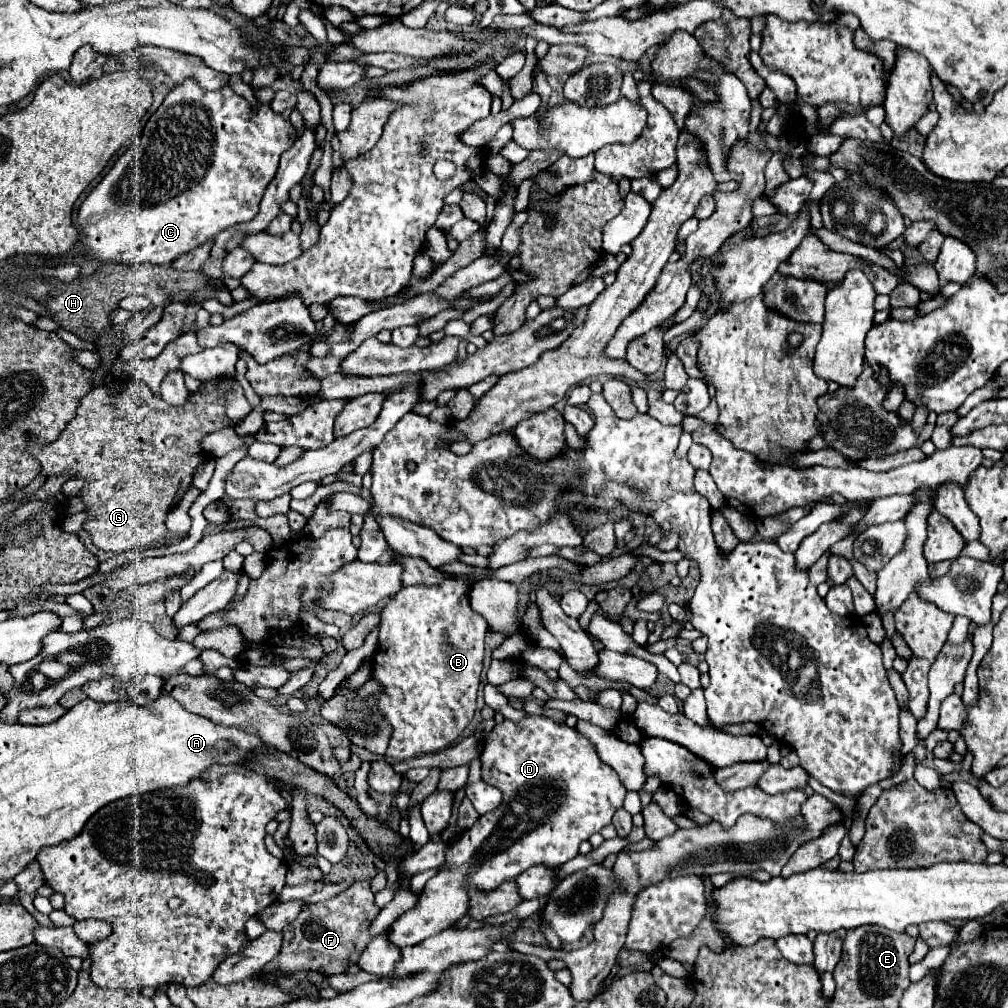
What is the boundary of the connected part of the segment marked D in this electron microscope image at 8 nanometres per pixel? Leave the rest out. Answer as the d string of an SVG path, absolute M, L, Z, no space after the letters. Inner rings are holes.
M533 715L531 719L523 721L505 719L503 723L495 725L491 735L485 739L481 763L483 781L503 791L503 805L487 815L481 815L479 821L471 829L463 831L455 843L447 843L447 859L443 867L439 867L437 875L427 881L417 905L391 925L391 941L397 947L417 945L463 919L471 907L469 889L475 889L477 893L491 893L505 881L517 879L533 865L559 867L577 857L581 841L587 841L593 833L599 833L611 823L613 813L623 807L627 793L615 775L615 769L601 763L595 747L583 735L579 735L577 729L559 725L543 715Z

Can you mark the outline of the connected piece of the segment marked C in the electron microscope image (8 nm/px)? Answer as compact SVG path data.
M185 79L181 85L175 85L169 91L169 95L161 103L161 107L149 117L149 121L147 121L147 125L141 133L141 139L135 143L135 147L129 147L127 153L123 153L117 159L117 163L103 177L103 181L81 203L81 207L79 207L79 227L85 233L87 253L93 255L95 259L105 261L105 263L115 261L115 263L159 263L159 265L169 265L171 261L175 261L183 253L189 253L191 249L203 245L211 237L215 237L219 231L223 231L223 229L227 229L235 223L251 221L259 213L259 203L263 199L265 189L269 187L269 183L277 175L279 157L291 147L291 143L295 143L295 139L297 139L297 129L291 125L291 121L283 119L281 113L275 113L269 103L259 103L259 107L253 109L251 103L245 97L237 95L231 87L221 87L219 91L203 91L199 87L199 83L195 83L195 79Z

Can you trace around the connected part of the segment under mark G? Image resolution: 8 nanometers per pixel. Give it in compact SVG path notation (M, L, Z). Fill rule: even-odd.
M129 379L115 393L113 389L103 385L91 389L77 407L75 419L63 429L63 433L53 443L41 443L35 437L29 437L27 451L41 465L39 475L43 477L83 477L87 483L79 491L79 499L85 505L87 521L85 531L91 535L91 541L97 549L109 553L123 551L139 551L153 543L167 539L167 515L181 503L183 495L193 485L195 471L211 459L211 455L203 449L201 441L223 427L227 427L225 417L225 399L227 389L231 389L231 379L211 379L211 383L201 383L201 391L189 393L189 399L183 405L168 405L161 398L155 397L151 389L137 379Z

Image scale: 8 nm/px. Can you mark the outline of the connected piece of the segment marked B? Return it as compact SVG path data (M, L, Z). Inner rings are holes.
M459 575L457 579L443 581L437 587L403 587L399 595L393 595L381 611L379 647L373 655L373 679L381 685L381 691L371 697L377 701L377 709L391 725L393 733L385 757L407 761L427 753L437 753L453 745L477 709L477 689L483 669L483 641L487 635L487 623L481 615L475 615L469 607L469 585L481 577Z

